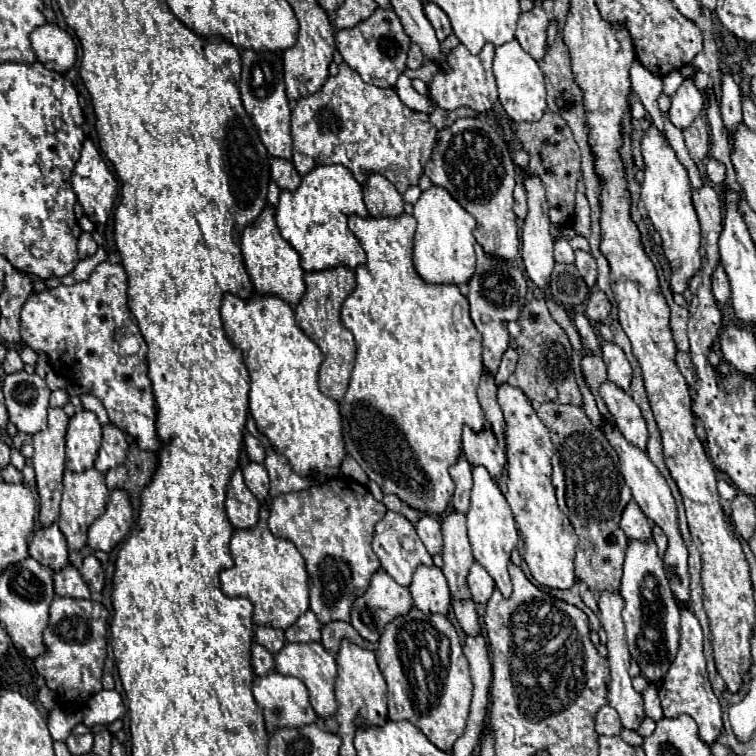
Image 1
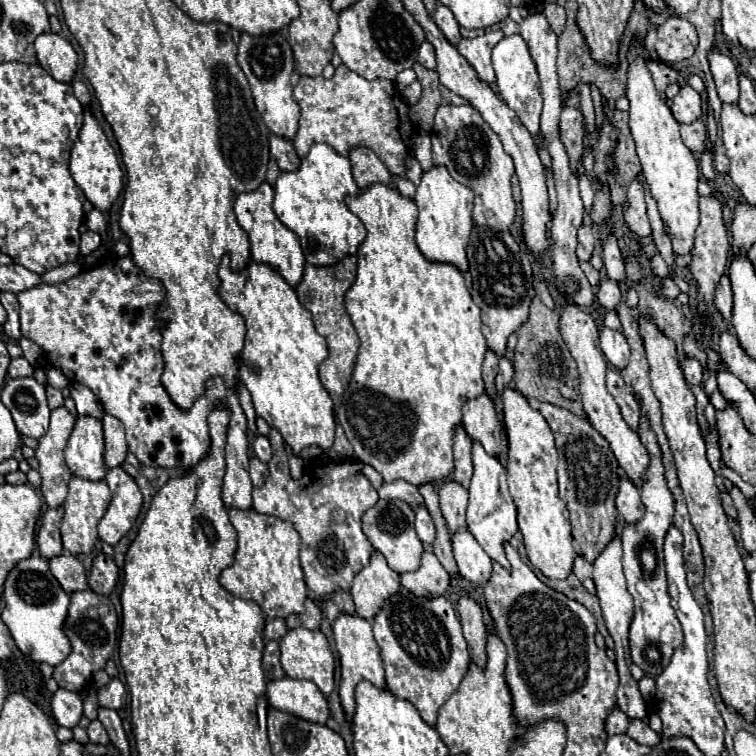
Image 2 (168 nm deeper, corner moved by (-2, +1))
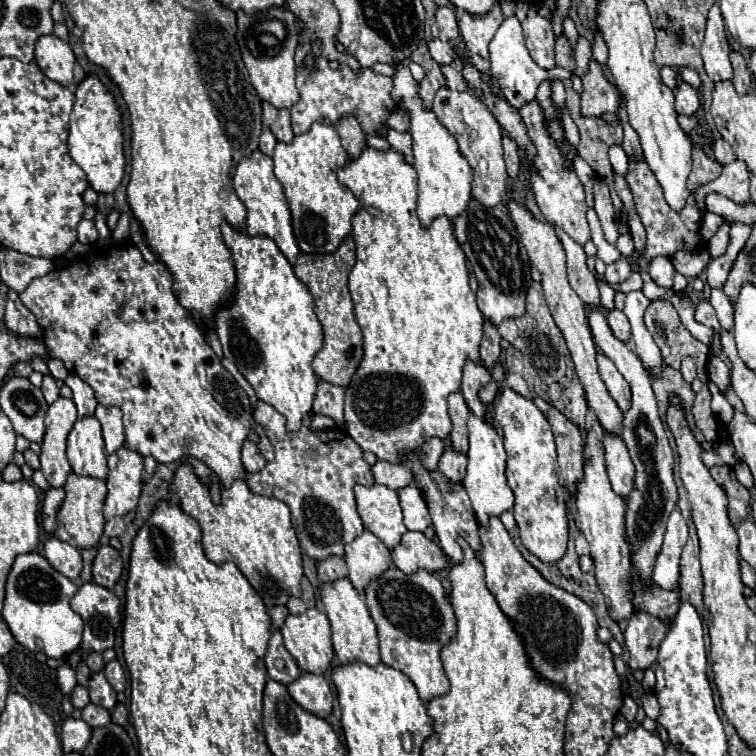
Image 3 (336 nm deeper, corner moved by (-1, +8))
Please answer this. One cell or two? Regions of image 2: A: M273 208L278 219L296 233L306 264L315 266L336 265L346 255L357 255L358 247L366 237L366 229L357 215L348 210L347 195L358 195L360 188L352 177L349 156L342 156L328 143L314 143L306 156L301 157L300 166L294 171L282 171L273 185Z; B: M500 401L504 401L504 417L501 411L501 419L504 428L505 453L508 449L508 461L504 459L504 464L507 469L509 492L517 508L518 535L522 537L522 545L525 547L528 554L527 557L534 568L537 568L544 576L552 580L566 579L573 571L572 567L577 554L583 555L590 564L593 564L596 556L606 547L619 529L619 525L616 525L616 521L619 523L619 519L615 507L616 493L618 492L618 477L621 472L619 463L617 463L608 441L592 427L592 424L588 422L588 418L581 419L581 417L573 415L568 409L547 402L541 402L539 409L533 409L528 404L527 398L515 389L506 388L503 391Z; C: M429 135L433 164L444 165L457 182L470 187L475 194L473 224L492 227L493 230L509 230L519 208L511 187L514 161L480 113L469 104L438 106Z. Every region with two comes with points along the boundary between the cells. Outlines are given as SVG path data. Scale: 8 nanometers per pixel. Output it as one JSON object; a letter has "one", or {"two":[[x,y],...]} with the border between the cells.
{"A":"one","B":{"two":[[536,410],[554,438],[558,496],[565,503],[577,553]]},"C":"one"}

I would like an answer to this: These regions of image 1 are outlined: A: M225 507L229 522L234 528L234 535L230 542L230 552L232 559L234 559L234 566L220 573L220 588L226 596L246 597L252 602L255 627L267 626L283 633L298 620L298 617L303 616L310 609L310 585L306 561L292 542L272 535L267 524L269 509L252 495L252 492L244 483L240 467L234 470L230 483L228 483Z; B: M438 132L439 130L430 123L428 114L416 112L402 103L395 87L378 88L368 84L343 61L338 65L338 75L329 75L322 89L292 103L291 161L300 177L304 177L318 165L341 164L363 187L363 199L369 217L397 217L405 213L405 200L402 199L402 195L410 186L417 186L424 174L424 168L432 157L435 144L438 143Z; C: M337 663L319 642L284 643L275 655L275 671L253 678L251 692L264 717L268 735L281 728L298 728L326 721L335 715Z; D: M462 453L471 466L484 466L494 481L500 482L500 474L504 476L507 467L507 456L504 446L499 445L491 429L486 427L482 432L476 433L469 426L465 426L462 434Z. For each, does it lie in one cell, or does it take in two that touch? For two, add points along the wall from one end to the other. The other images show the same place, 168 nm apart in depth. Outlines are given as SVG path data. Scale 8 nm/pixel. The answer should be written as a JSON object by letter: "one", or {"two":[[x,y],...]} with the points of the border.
{"A":{"two":[[262,504],[255,525],[249,529],[234,529]]},"B":{"two":[[363,186],[373,173],[379,173],[401,195]]},"C":{"two":[[275,671],[293,675],[303,684],[311,708],[320,721]]},"D":"one"}

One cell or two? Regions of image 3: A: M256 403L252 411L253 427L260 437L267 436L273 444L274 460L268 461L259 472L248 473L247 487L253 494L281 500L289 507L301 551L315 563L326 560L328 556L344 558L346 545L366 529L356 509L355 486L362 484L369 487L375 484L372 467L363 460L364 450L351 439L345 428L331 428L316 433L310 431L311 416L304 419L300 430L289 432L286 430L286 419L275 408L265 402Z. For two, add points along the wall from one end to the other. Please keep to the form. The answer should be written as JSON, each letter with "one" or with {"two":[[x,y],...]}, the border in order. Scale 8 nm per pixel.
{"A":"one"}

